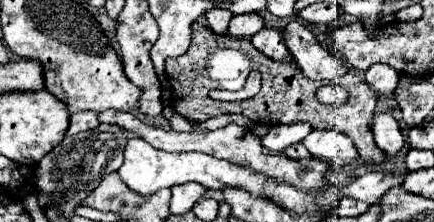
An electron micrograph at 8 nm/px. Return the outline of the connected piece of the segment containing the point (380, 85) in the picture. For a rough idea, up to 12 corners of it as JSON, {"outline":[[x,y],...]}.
{"outline":[[371,65],[365,81],[379,93],[391,95],[399,73],[389,65]]}

